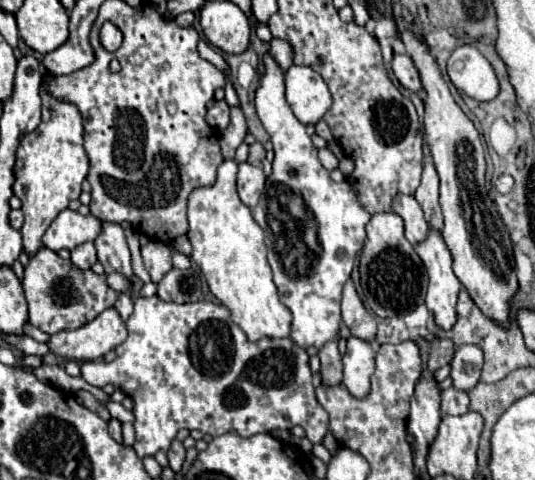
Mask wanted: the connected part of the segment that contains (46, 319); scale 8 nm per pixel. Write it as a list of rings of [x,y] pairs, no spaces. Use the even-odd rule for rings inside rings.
[[[41,248],[29,258],[23,274],[23,290],[29,302],[29,322],[47,334],[85,326],[103,310],[111,308],[119,296],[113,288],[107,286],[105,274],[79,270],[71,264],[71,260],[63,260],[57,252],[49,248]]]

